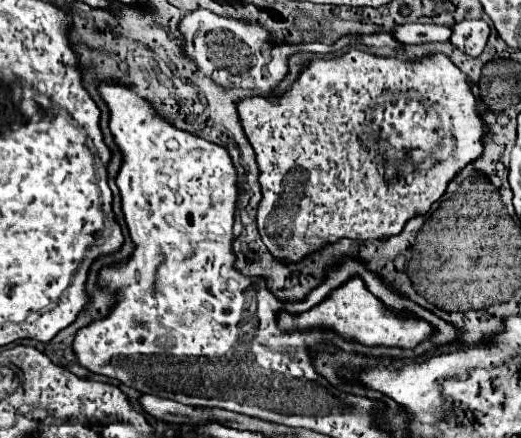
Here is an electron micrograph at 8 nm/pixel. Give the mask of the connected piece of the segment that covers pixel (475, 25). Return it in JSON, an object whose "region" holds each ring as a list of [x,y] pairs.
{"region":[[[468,19],[452,27],[450,43],[468,57],[480,57],[490,35],[490,27],[482,19]]]}

